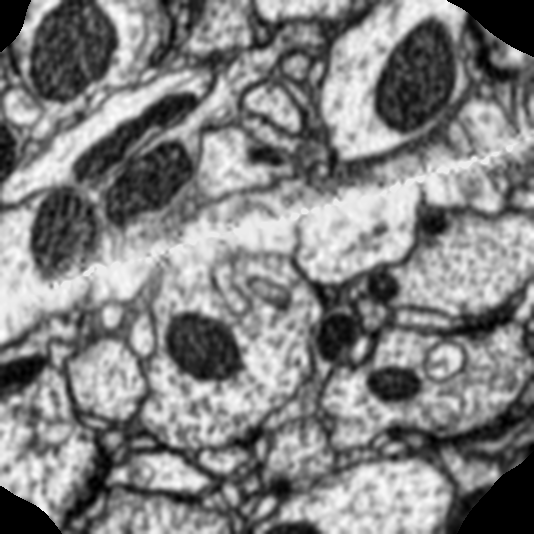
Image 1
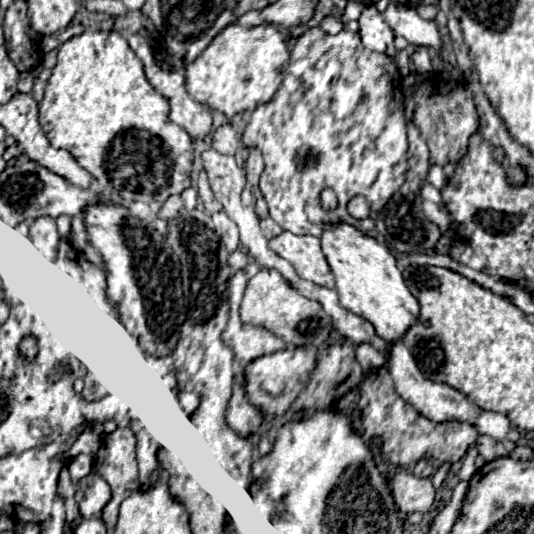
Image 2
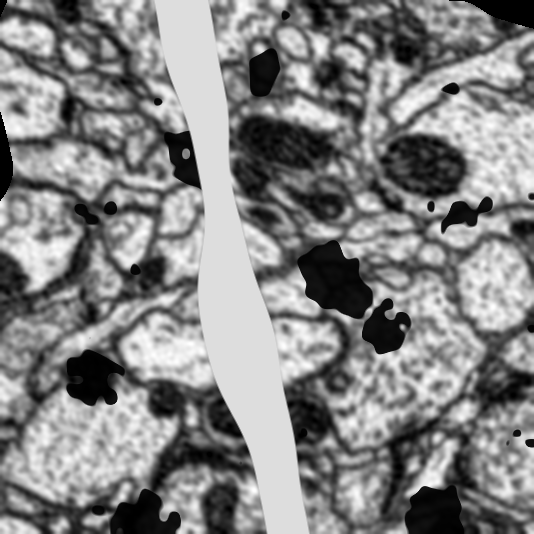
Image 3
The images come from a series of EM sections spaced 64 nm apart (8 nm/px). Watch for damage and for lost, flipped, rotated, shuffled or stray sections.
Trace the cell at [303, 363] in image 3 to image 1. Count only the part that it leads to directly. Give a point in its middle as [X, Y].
[372, 220]

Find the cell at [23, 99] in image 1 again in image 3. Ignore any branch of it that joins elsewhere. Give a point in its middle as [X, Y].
[351, 56]

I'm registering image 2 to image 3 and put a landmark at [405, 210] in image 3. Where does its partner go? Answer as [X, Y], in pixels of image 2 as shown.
[191, 171]

